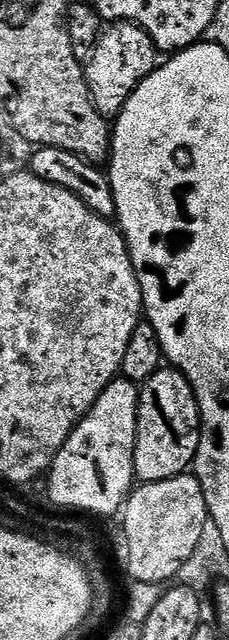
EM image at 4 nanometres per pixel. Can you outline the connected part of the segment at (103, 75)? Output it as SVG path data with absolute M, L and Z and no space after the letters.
M115 22L104 27L93 54L85 62L87 85L93 106L102 116L114 118L125 106L131 92L157 67L157 49L149 34L136 24Z

